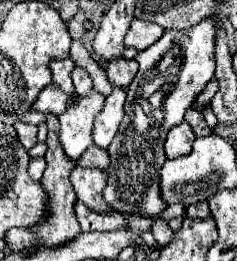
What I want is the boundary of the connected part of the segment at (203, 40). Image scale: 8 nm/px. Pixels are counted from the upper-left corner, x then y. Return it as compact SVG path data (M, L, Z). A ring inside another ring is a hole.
M203 19L199 25L185 31L165 31L163 37L151 45L151 49L137 53L135 61L139 63L139 71L127 91L125 121L107 147L111 165L107 169L103 199L113 211L123 215L157 217L167 207L159 193L159 169L165 163L163 141L169 129L183 121L185 111L213 79L213 47L215 25L211 19ZM151 97L157 97L159 103L153 105Z

